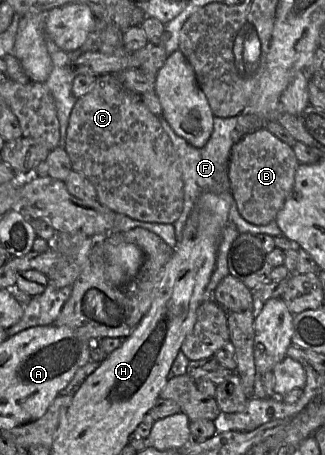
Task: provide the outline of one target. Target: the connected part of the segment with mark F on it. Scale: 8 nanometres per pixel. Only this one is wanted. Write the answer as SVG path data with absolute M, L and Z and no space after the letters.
M162 114L157 117L159 118L164 131L170 138L173 148L178 156L183 178L183 209L179 218L173 223L177 242L179 242L178 236L182 236L179 234L181 224L186 224L195 206L197 198L205 191L211 191L220 194L227 202L230 203L228 224L234 224L236 226L236 229L240 233L249 232L254 235L263 233L273 237L283 235L283 232L275 221L272 221L266 225L254 225L246 221L239 214L237 206L231 194L230 182L227 173L228 159L232 146L236 142L238 142L244 135L263 128L265 123L269 121L264 121L254 115L249 114L239 114L237 116L229 118L214 116L213 131L211 133L211 136L202 148L196 148L190 145L184 138L177 135Z

